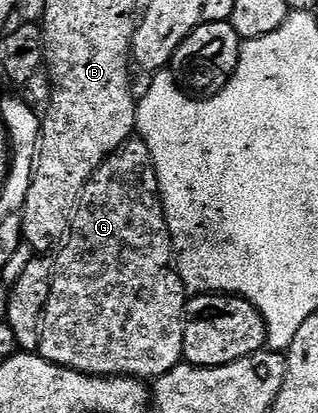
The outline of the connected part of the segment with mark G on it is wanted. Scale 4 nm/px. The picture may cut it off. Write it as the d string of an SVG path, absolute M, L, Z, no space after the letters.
M140 137L128 139L113 155L109 155L95 169L95 173L87 181L77 202L73 216L73 226L69 228L68 236L56 252L56 267L53 284L50 287L50 299L47 301L45 315L41 323L41 345L39 353L47 361L58 363L60 367L70 367L88 375L132 375L142 381L156 380L157 376L165 375L172 367L182 362L185 350L185 308L187 306L187 288L181 280L181 272L175 266L175 252L172 248L173 238L165 220L165 210L161 204L161 190L155 173L155 165L151 157L151 149Z

